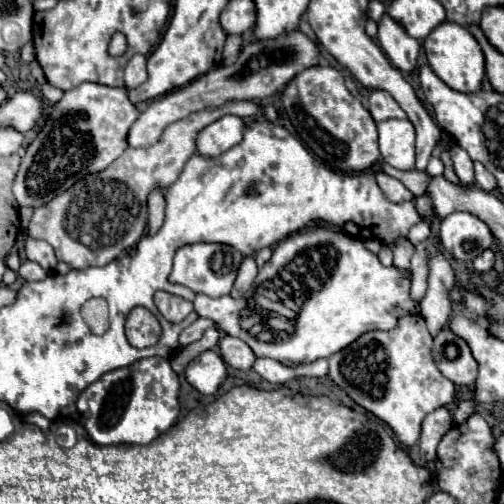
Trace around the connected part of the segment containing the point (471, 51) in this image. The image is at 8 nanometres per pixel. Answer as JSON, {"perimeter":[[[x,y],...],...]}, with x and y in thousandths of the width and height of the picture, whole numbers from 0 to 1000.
{"perimeter":[[[881,44],[857,60],[857,67],[841,79],[841,99],[849,111],[853,135],[897,175],[909,183],[944,183],[956,175],[960,159],[960,103],[944,75],[921,52],[905,52],[901,44]]]}

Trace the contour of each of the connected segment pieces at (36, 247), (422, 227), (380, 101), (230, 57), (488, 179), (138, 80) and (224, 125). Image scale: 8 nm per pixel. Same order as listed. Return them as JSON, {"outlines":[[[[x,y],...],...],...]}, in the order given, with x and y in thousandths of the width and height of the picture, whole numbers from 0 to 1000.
{"outlines":[[[[52,472],[48,476],[48,496],[52,496],[52,508],[56,508],[56,516],[63,516],[63,520],[75,520],[87,536],[95,536],[95,540],[103,540],[107,532],[111,532],[111,508],[107,508],[107,496],[103,496],[103,488],[95,484],[95,480],[87,480],[87,476],[71,476],[71,472]]],[[[829,440],[829,444],[817,448],[817,456],[810,460],[810,476],[813,476],[817,484],[841,480],[841,476],[849,476],[849,468],[853,468],[853,448],[849,448],[845,440]]],[[[742,179],[730,194],[734,202],[734,226],[746,242],[758,242],[758,238],[770,238],[770,234],[794,234],[802,238],[806,234],[806,222],[790,210],[790,202],[762,179]]],[[[452,71],[448,91],[444,91],[440,123],[444,123],[444,127],[460,127],[460,123],[472,115],[476,95],[480,95],[480,75],[476,75],[476,71]]],[[[940,321],[940,345],[944,345],[944,365],[956,377],[964,377],[964,381],[984,377],[984,353],[960,329],[952,329],[952,321]]],[[[270,107],[258,115],[250,139],[246,139],[246,159],[250,159],[250,175],[270,175],[278,171],[286,159],[294,155],[294,143],[290,143],[290,111],[282,107]]],[[[440,230],[393,266],[389,294],[401,310],[437,310],[480,278],[480,258],[484,242],[472,230]]]]}

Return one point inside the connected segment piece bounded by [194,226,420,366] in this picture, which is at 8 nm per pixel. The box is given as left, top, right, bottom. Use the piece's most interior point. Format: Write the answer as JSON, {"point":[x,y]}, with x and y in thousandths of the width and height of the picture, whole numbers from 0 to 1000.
{"point":[657,573]}

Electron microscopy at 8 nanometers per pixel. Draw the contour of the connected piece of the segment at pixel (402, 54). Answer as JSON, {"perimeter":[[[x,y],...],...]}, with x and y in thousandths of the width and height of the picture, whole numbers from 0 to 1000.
{"perimeter":[[[762,28],[762,36],[750,44],[750,83],[754,91],[762,87],[758,99],[786,135],[817,143],[817,135],[825,131],[833,87],[829,79],[810,71],[794,44],[770,36],[770,28]]]}

